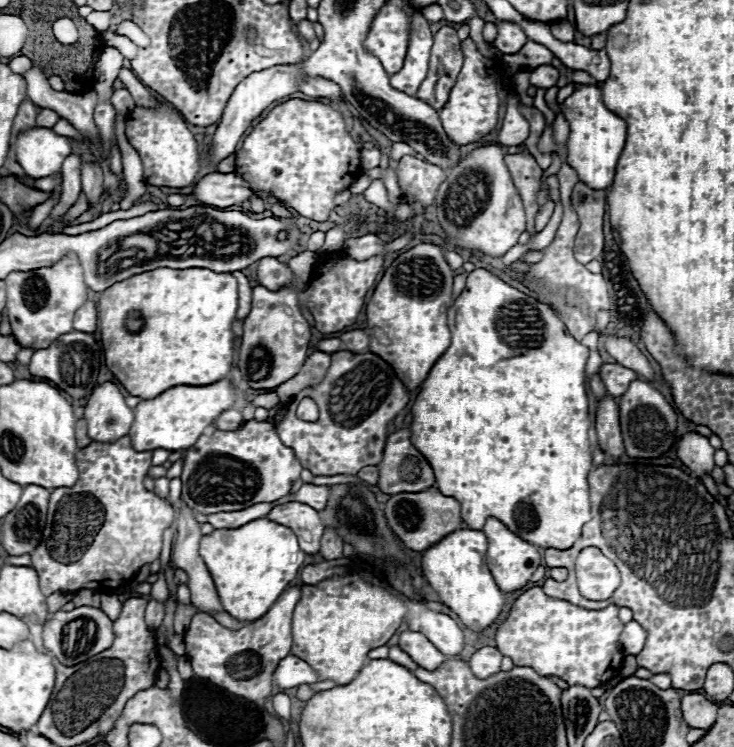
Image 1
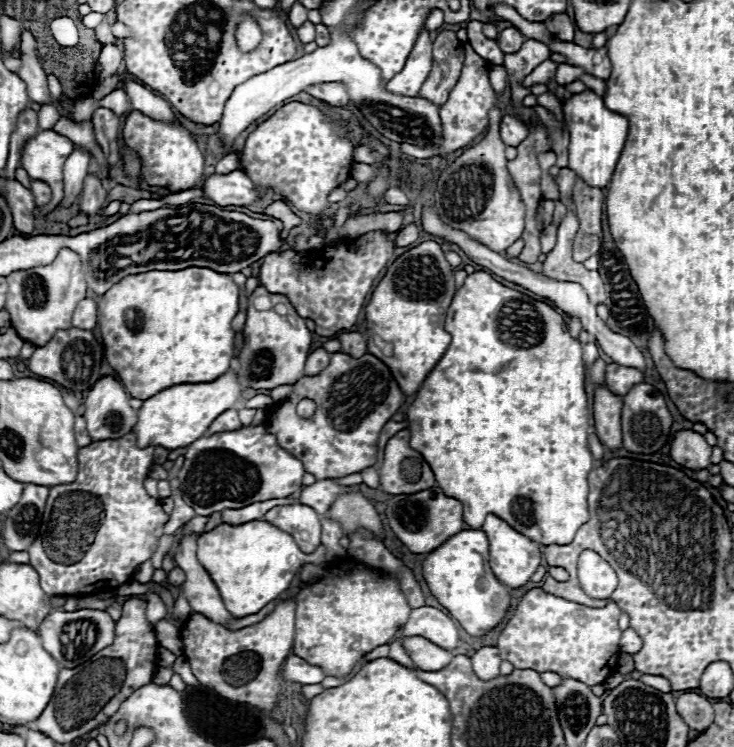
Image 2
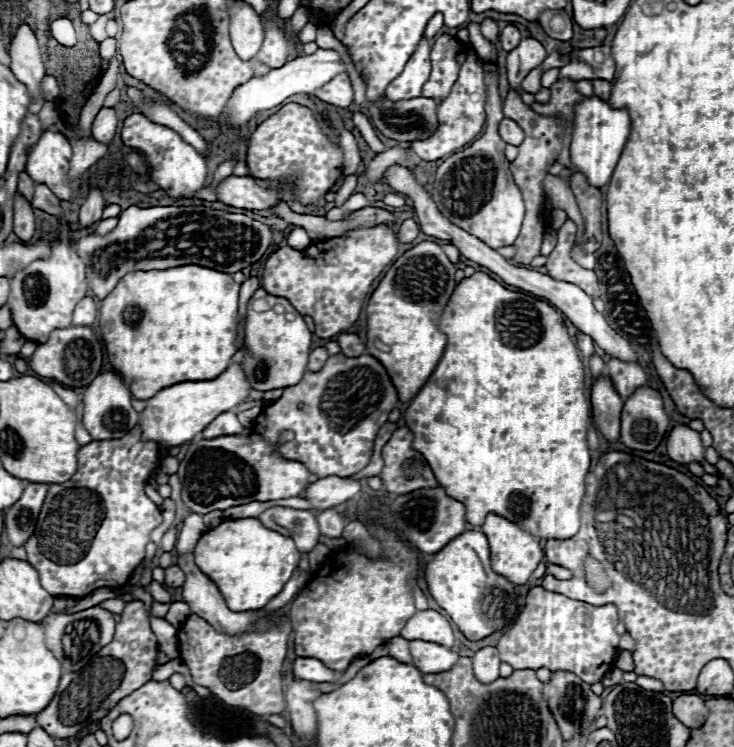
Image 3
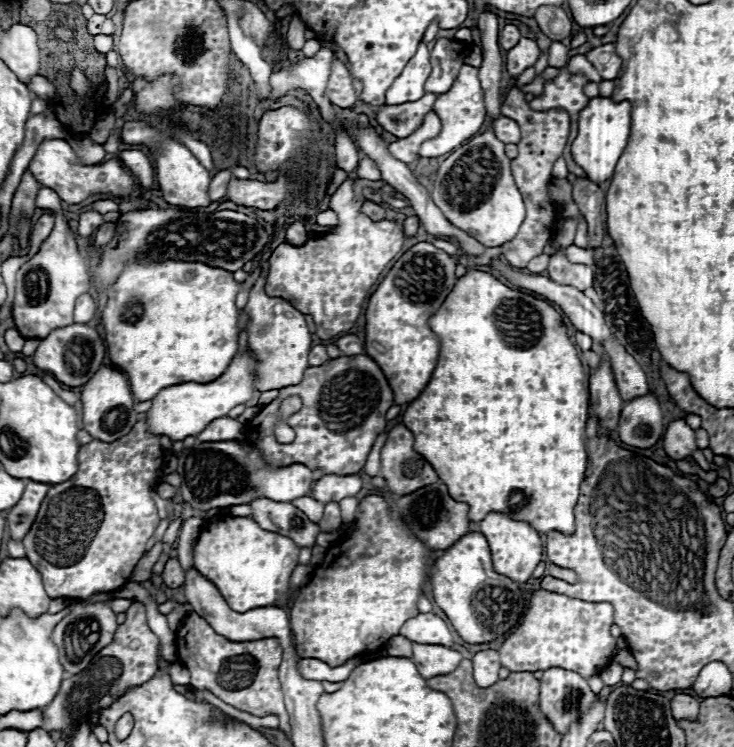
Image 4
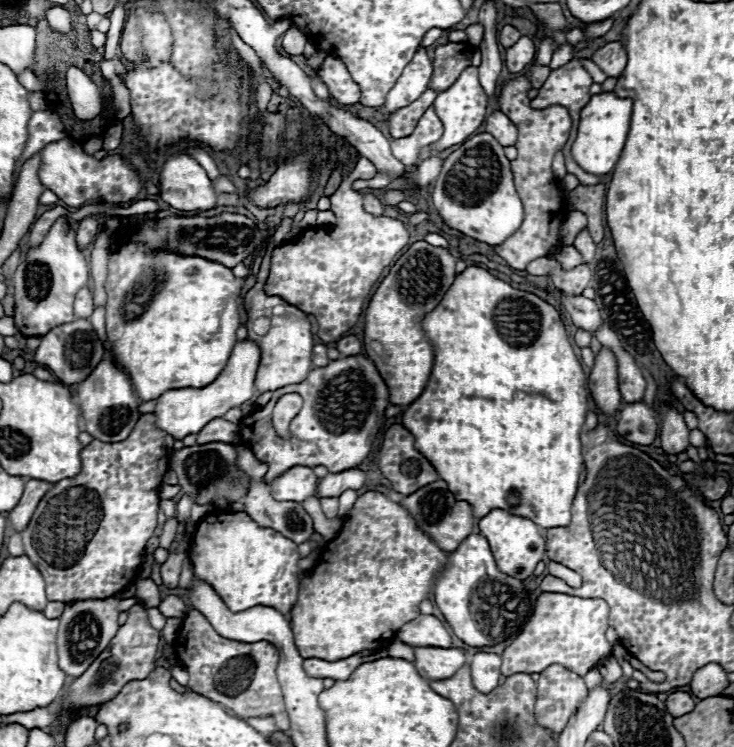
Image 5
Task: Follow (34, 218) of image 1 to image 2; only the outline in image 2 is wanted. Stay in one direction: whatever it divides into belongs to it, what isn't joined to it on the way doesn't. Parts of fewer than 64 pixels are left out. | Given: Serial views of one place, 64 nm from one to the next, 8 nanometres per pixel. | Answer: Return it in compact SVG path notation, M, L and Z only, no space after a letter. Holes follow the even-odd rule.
M54 130L38 132L22 150L22 166L32 180L42 180L52 188L52 202L40 208L42 214L48 214L50 208L56 208L64 198L62 186L62 166L72 152L72 142L56 134Z

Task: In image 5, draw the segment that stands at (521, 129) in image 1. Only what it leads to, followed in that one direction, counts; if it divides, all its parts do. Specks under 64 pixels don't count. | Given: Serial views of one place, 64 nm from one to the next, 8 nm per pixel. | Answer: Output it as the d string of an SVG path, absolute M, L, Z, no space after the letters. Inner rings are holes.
M494 110L488 116L488 120L486 120L486 132L492 134L502 146L512 146L516 142L516 136L518 136L516 126L500 110Z

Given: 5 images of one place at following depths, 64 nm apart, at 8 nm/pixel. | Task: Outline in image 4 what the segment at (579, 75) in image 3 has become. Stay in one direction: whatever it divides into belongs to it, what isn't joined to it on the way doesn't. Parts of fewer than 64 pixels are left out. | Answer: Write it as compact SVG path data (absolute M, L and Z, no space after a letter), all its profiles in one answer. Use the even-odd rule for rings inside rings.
M572 56L568 62L568 70L570 72L580 72L584 74L590 82L602 82L604 78L598 74L598 70L584 58L584 56Z

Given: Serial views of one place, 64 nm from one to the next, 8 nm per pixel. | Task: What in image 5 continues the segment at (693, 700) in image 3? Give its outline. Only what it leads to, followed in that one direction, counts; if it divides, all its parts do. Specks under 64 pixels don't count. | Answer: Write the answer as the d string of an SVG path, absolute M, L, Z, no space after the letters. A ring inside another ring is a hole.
M674 692L666 698L666 708L674 718L688 714L690 710L694 710L694 706L696 706L694 698L690 698L686 692Z

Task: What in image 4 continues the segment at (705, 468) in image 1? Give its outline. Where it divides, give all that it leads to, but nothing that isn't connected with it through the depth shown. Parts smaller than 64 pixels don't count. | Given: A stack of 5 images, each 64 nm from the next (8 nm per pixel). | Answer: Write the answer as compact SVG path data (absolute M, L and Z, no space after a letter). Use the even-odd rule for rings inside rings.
M672 420L664 432L664 452L674 460L684 460L694 450L694 430L684 420Z

